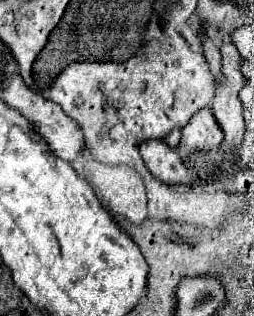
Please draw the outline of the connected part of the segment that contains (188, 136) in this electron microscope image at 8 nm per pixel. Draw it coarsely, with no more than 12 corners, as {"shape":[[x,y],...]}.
{"shape":[[201,109],[181,129],[179,153],[191,165],[195,153],[209,153],[223,141],[211,109]]}

